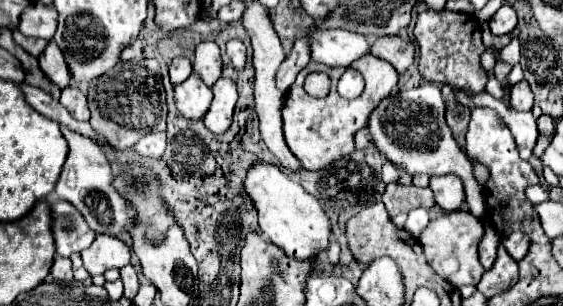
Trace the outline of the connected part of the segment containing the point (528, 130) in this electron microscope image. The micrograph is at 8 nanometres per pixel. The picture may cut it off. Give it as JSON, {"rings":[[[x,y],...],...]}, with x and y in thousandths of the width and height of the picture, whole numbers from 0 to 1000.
{"rings":[[[808,294],[808,314],[815,320],[815,333],[822,333],[822,346],[833,346],[833,353],[844,353],[844,346],[876,353],[890,379],[890,392],[901,405],[901,418],[908,425],[908,438],[911,438],[911,451],[918,464],[925,516],[940,523],[957,441],[954,389],[943,366],[918,366],[918,359],[904,353],[897,333],[876,320],[865,301],[851,307],[851,320],[837,320],[837,314],[822,307],[819,294]]]}

